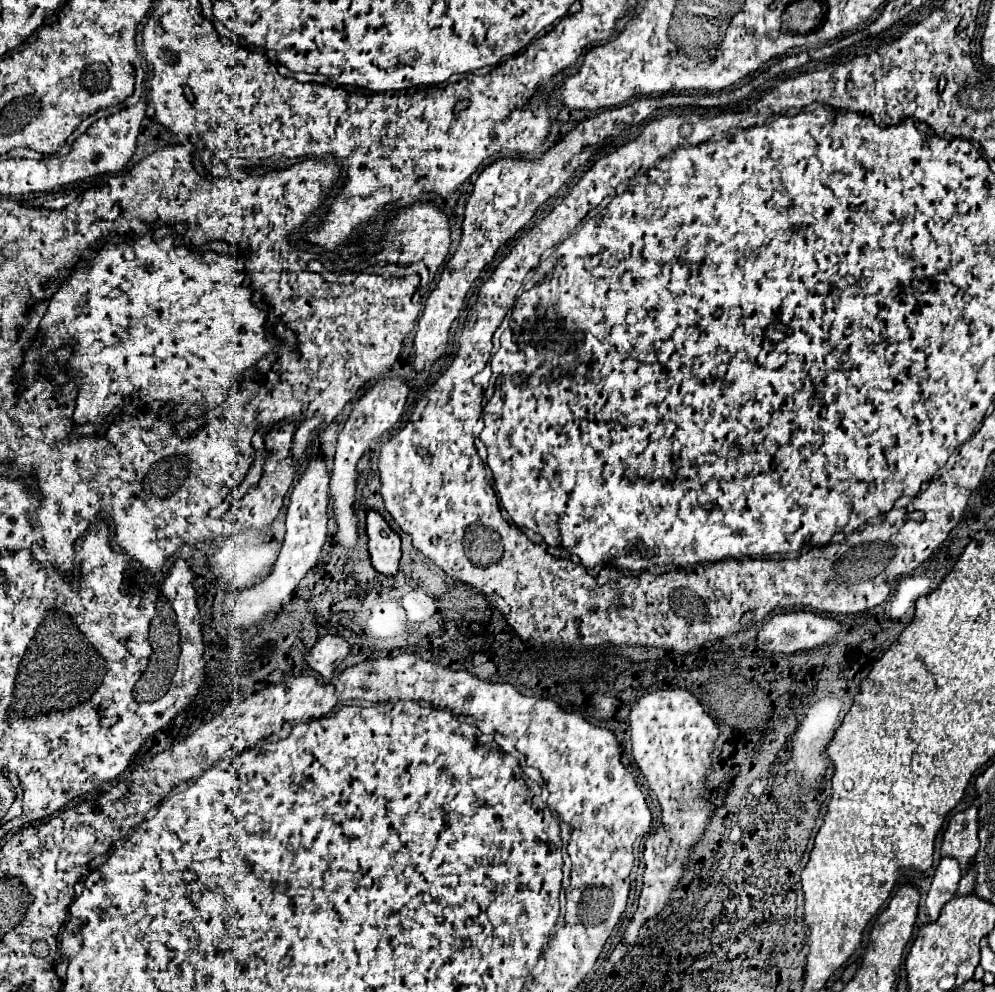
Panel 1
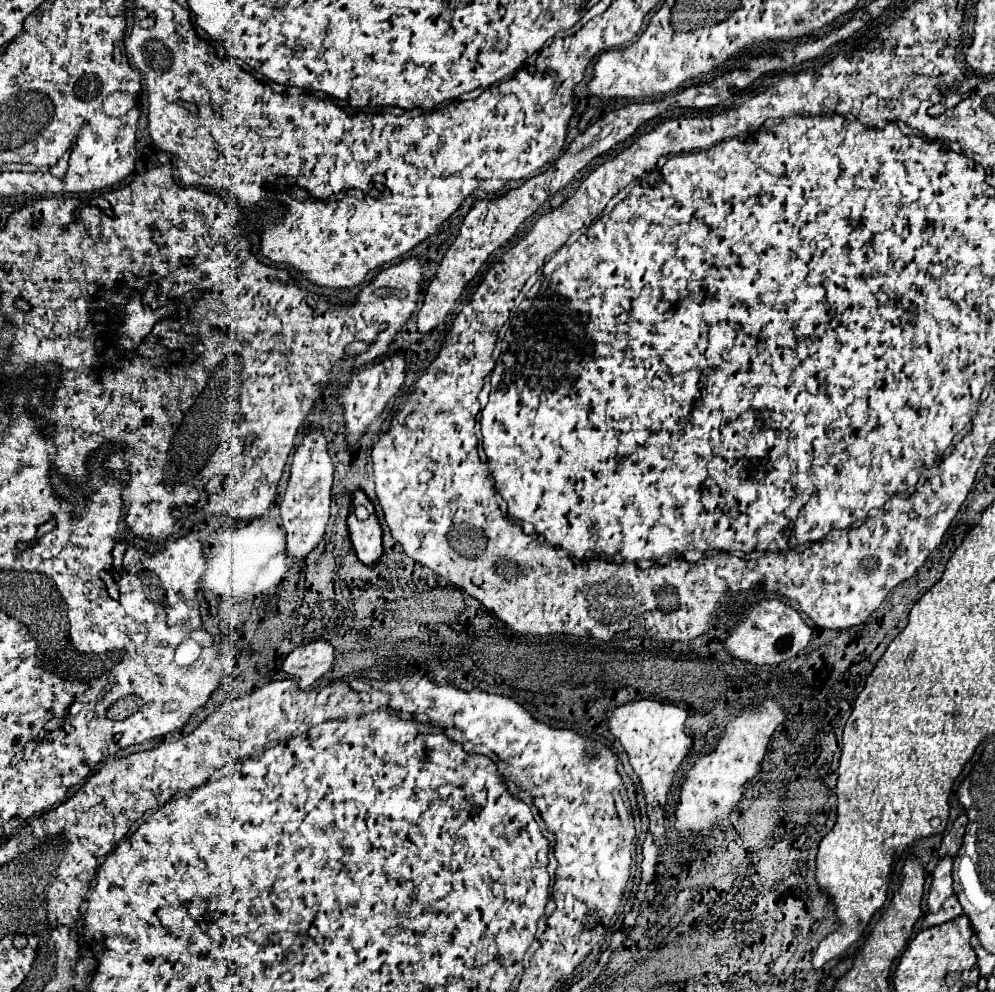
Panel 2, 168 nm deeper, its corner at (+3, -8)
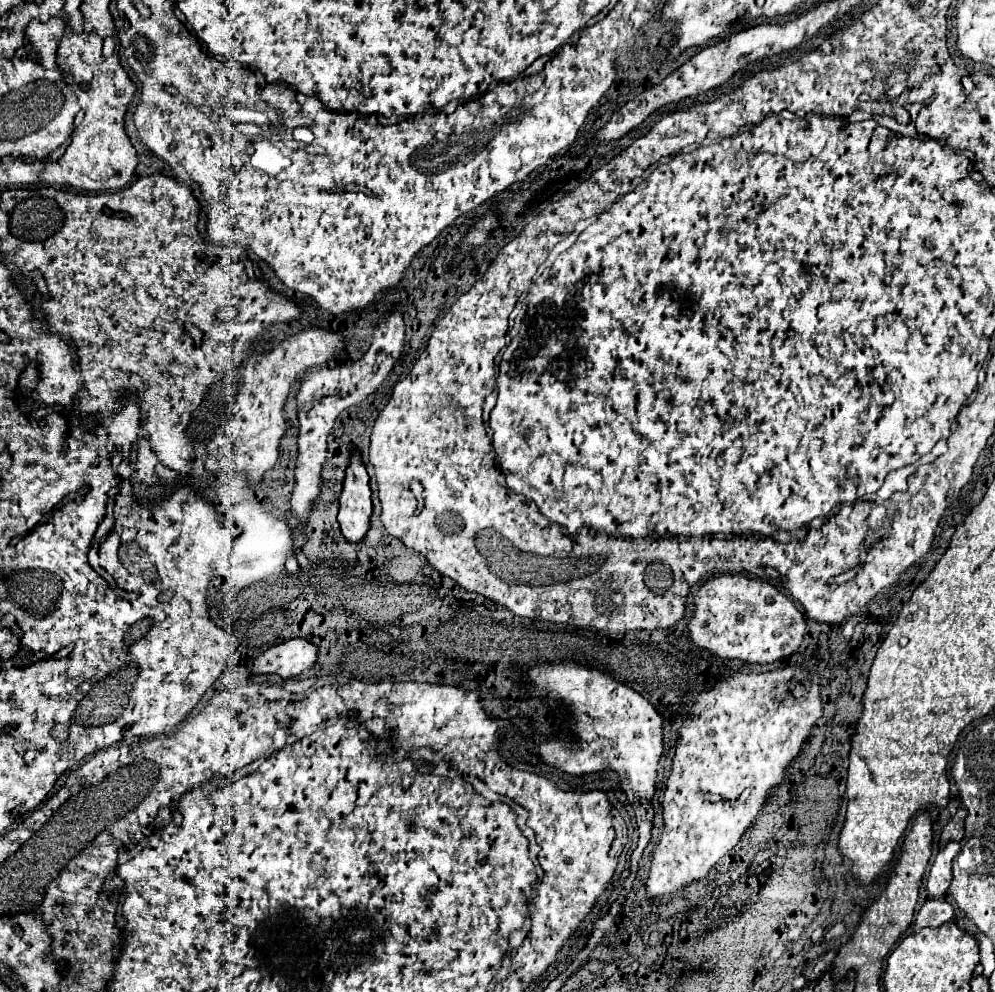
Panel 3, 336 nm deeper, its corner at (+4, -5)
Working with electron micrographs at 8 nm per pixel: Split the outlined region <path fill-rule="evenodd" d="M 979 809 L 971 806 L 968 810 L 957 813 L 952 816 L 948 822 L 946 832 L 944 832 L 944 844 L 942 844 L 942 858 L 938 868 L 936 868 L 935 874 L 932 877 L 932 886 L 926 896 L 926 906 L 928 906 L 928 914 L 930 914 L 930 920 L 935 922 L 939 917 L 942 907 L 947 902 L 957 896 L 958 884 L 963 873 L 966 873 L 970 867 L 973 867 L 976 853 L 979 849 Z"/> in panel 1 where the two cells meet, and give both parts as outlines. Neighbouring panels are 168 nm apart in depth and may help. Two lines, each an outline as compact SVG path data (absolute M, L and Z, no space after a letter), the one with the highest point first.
M973 806L952 816L944 832L942 856L958 861L963 873L974 866L979 849L978 832L979 809Z
M942 857L935 874L932 877L932 886L926 896L926 906L930 920L935 922L939 917L942 907L957 896L958 884L963 876L963 871L954 858Z

